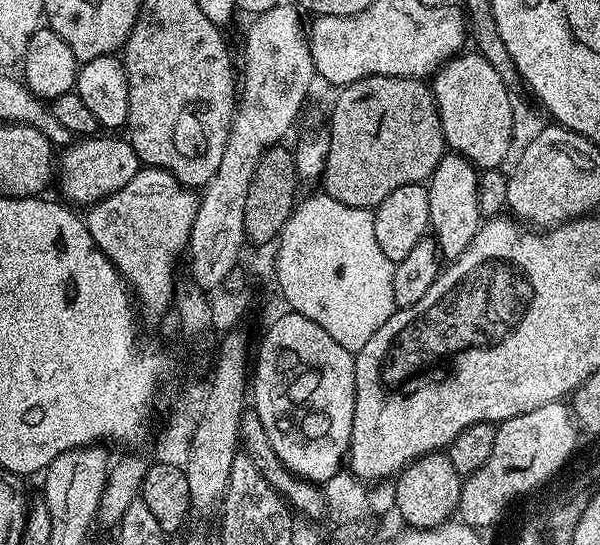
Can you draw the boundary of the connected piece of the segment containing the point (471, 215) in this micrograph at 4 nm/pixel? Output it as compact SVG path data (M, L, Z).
M454 152L444 153L437 168L432 172L426 183L429 196L430 229L433 231L435 245L444 259L454 260L473 244L473 236L477 236L481 225L481 215L478 206L477 173L471 161Z

